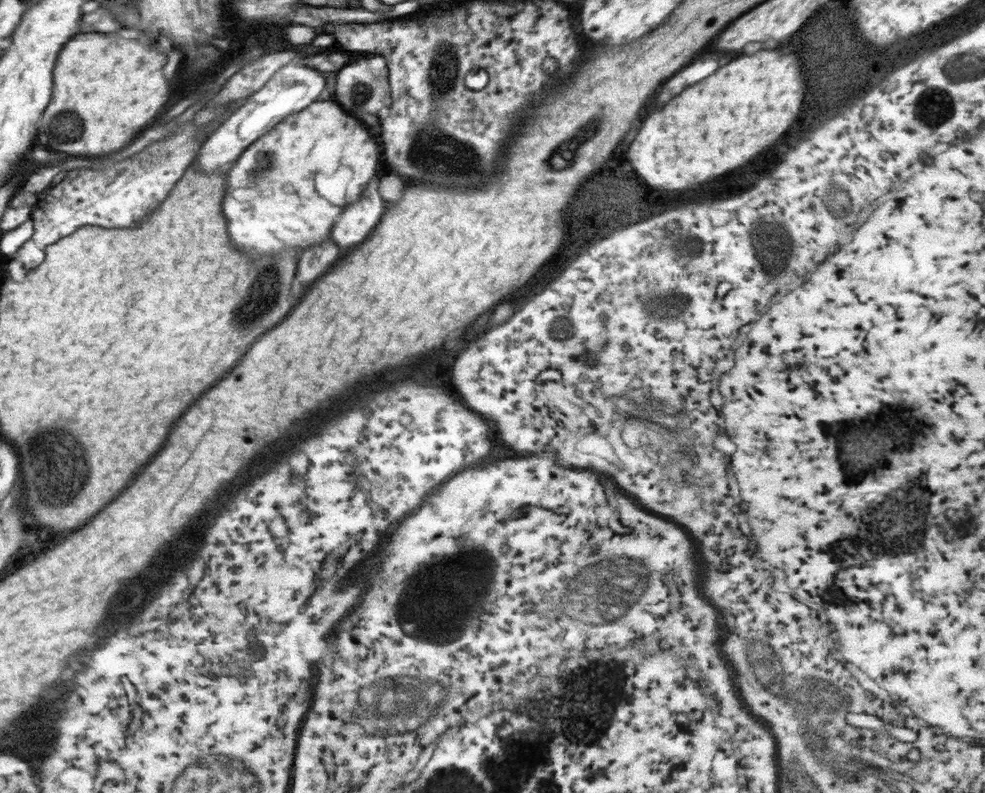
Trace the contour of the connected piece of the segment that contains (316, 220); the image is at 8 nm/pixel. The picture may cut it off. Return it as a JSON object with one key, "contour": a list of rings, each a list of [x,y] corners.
{"contour":[[[325,96],[310,108],[289,116],[251,144],[230,169],[224,208],[234,244],[240,246],[244,254],[250,254],[252,260],[260,260],[268,254],[280,254],[288,246],[306,250],[330,240],[338,218],[350,204],[356,204],[368,188],[368,182],[376,174],[376,164],[378,152],[374,138],[336,98]]]}

